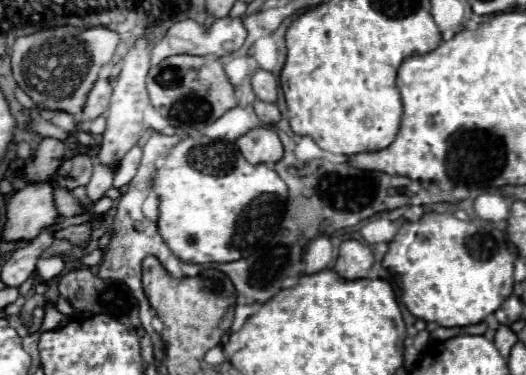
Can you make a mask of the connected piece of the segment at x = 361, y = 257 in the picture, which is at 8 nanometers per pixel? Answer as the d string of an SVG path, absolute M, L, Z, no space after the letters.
M348 239L342 241L340 245L340 255L334 269L344 279L362 279L368 275L372 263L374 263L372 249L360 241Z

